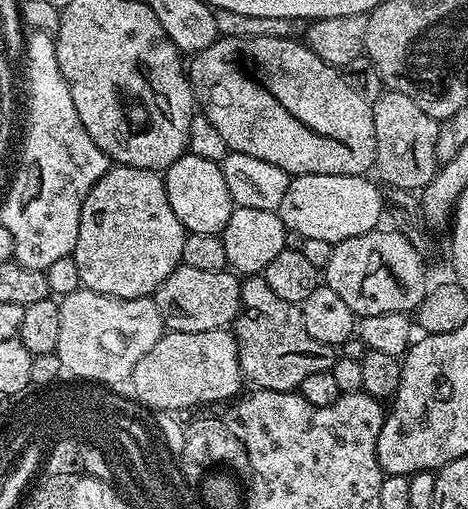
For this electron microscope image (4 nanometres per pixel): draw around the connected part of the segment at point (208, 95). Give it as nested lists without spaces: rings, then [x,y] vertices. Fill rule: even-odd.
[[[218,37],[218,38],[216,38],[216,40],[214,40],[214,42],[212,42],[212,44],[211,44],[211,45],[210,45],[210,46],[209,46],[209,47],[207,47],[207,48],[206,48],[206,49],[202,49],[202,50],[201,50],[201,51],[198,51],[198,52],[195,52],[195,54],[193,54],[193,55],[192,55],[192,56],[191,56],[191,59],[190,59],[190,62],[189,62],[189,63],[188,63],[188,64],[187,64],[187,67],[186,67],[186,74],[187,74],[187,76],[188,76],[188,82],[189,82],[189,83],[191,83],[191,85],[192,85],[192,93],[193,93],[193,96],[194,96],[194,99],[195,99],[195,102],[196,102],[196,103],[197,103],[197,104],[198,104],[198,107],[199,107],[199,110],[200,110],[200,111],[201,111],[201,112],[202,112],[202,113],[203,113],[203,115],[204,115],[204,116],[205,116],[205,117],[207,117],[207,118],[208,118],[208,119],[209,119],[209,121],[211,121],[211,123],[212,123],[212,124],[213,124],[213,125],[214,125],[214,126],[215,126],[215,128],[217,128],[217,129],[218,129],[218,133],[219,133],[219,135],[220,135],[220,136],[221,136],[221,137],[223,137],[223,138],[224,138],[224,139],[225,139],[225,141],[226,141],[226,145],[227,145],[227,146],[228,146],[228,150],[229,150],[229,151],[237,151],[237,152],[238,152],[238,153],[246,153],[246,154],[247,154],[247,155],[249,155],[249,156],[250,156],[250,157],[258,157],[258,161],[270,161],[270,165],[278,165],[278,169],[282,169],[282,170],[283,170],[283,171],[284,171],[284,172],[285,172],[285,173],[287,173],[287,175],[288,175],[288,176],[289,176],[289,177],[295,177],[295,176],[297,176],[297,175],[362,175],[362,176],[367,176],[367,175],[368,175],[368,174],[369,174],[369,172],[368,172],[368,170],[369,170],[369,171],[370,171],[370,172],[371,172],[371,171],[372,171],[372,170],[373,170],[373,168],[375,168],[375,166],[376,166],[376,138],[375,138],[375,137],[374,137],[374,117],[373,117],[373,116],[372,116],[372,103],[371,103],[371,102],[369,102],[369,100],[366,100],[366,99],[363,99],[363,98],[362,98],[362,97],[358,97],[358,93],[354,93],[354,89],[350,89],[350,85],[349,85],[349,84],[348,84],[348,80],[347,80],[347,78],[345,78],[345,76],[344,76],[344,75],[343,75],[343,74],[341,74],[341,72],[340,72],[340,71],[339,71],[339,70],[337,70],[337,68],[335,68],[335,67],[332,67],[332,66],[331,66],[331,65],[330,65],[330,64],[329,64],[329,63],[327,63],[327,62],[326,62],[326,61],[324,61],[324,60],[323,60],[323,59],[322,59],[322,57],[320,57],[320,56],[319,56],[319,55],[318,55],[318,53],[314,53],[314,52],[313,52],[313,51],[312,51],[312,50],[310,50],[310,49],[309,49],[309,47],[308,47],[308,44],[307,44],[307,42],[304,42],[304,41],[301,41],[301,40],[300,40],[300,39],[299,39],[299,38],[292,38],[292,39],[283,39],[283,38],[282,38],[282,37],[250,37],[250,38],[249,38],[249,39],[247,39],[247,38],[246,38],[246,37],[230,37],[230,38],[221,38],[221,37]],[[320,103],[332,103],[332,107],[328,107],[328,108],[326,108],[326,109],[325,109],[325,111],[324,111],[324,112],[322,112],[322,113],[321,113],[321,115],[320,115],[320,111],[319,111],[319,107],[320,107]]]

